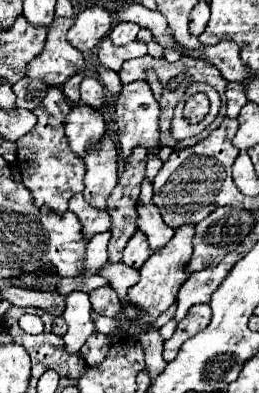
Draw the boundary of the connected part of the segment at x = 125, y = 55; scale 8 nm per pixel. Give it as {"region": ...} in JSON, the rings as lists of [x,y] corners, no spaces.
{"region":[[[109,36],[103,38],[99,44],[99,62],[115,72],[121,70],[123,62],[129,58],[139,58],[147,54],[147,44],[127,44],[127,46],[115,46]]]}

